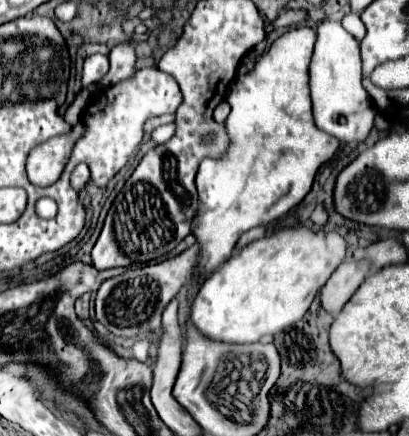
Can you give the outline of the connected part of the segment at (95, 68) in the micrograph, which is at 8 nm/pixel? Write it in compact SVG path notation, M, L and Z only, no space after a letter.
M90 55L86 57L84 61L84 75L82 75L82 85L88 87L88 85L94 85L98 83L104 75L108 73L108 57L106 55Z

